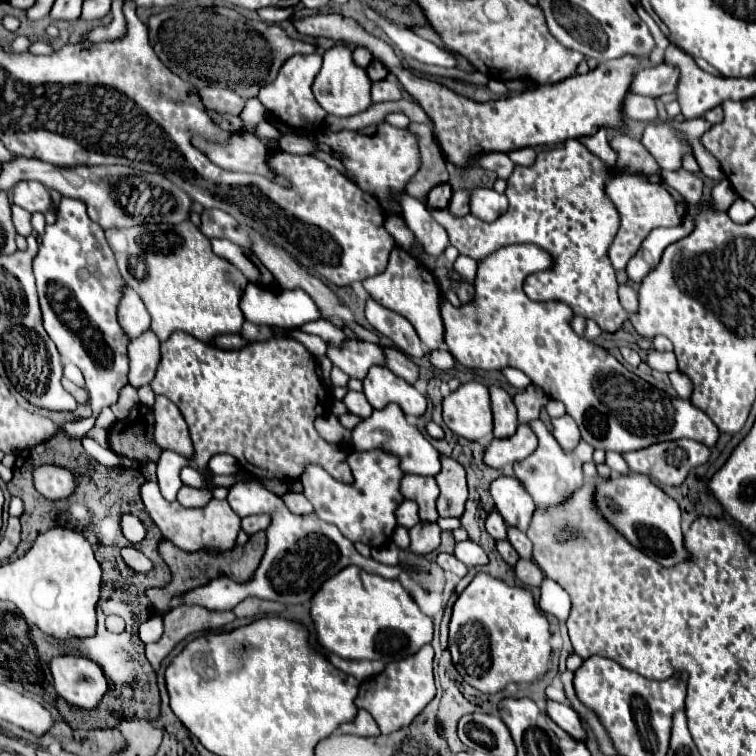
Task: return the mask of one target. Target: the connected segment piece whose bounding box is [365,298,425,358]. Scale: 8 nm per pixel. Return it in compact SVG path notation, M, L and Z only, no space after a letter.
M371 298L367 300L365 316L367 316L367 322L379 334L383 334L387 340L391 340L401 352L405 352L413 358L423 358L425 356L423 344L421 344L415 328L411 326L411 322L407 318L401 318L399 314L391 312L391 310L385 310L381 304L377 304Z

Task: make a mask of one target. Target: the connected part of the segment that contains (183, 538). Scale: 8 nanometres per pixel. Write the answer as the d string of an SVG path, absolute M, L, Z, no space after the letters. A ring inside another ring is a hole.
M147 482L141 488L141 496L143 496L145 508L147 508L151 520L157 524L163 538L171 540L181 550L187 550L187 552L197 552L197 550L203 550L203 548L229 550L237 540L237 532L241 528L241 518L231 510L227 500L215 500L215 498L211 500L212 491L183 485L177 494L178 502L167 502L161 496L159 486L155 482ZM208 502L209 504L207 504ZM204 506L205 508L203 508Z

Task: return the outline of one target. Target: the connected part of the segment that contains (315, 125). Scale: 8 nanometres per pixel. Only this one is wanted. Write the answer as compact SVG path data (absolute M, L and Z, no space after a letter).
M319 52L307 54L307 56L297 54L297 56L289 58L281 66L277 78L271 84L261 88L257 98L267 108L267 112L271 116L275 116L277 120L281 120L287 128L291 128L291 130L307 130L307 134L315 134L323 126L325 116L327 116L327 112L317 104L317 100L315 100L315 96L311 92L311 84L315 80L319 68L321 68L321 54Z

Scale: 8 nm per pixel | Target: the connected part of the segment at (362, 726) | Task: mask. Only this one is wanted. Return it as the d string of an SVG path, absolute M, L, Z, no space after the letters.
M359 710L353 722L347 722L347 724L339 726L339 732L355 734L355 736L377 736L379 728L377 728L373 716L367 710Z

